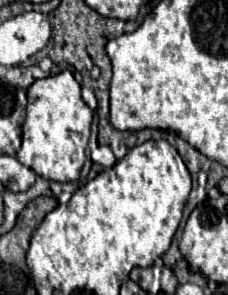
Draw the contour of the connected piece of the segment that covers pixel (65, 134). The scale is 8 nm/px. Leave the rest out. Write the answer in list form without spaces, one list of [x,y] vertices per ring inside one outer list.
[[[70,71],[38,79],[27,89],[26,121],[22,127],[22,147],[16,157],[36,175],[60,183],[72,183],[80,177],[84,151],[90,137],[92,109],[82,101],[80,83]]]

